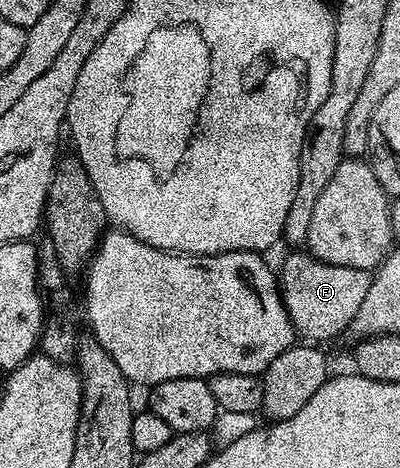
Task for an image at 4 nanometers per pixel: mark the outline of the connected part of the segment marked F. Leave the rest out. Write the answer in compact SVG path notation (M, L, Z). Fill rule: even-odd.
M290 252L282 262L282 271L279 269L276 277L282 303L295 331L301 337L303 334L306 337L303 339L311 343L323 344L349 327L360 304L364 304L364 296L368 296L372 274L369 270L322 262L309 252Z

